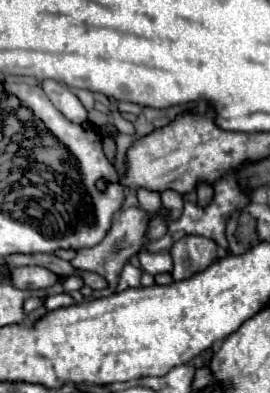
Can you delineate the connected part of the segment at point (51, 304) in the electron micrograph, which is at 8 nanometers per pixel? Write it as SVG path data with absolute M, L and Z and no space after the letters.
M62 292L62 294L52 294L52 296L48 296L48 298L44 300L44 308L46 308L48 312L58 310L58 308L66 308L66 306L72 306L72 304L76 304L76 300L74 300L70 294L66 294L66 292Z

